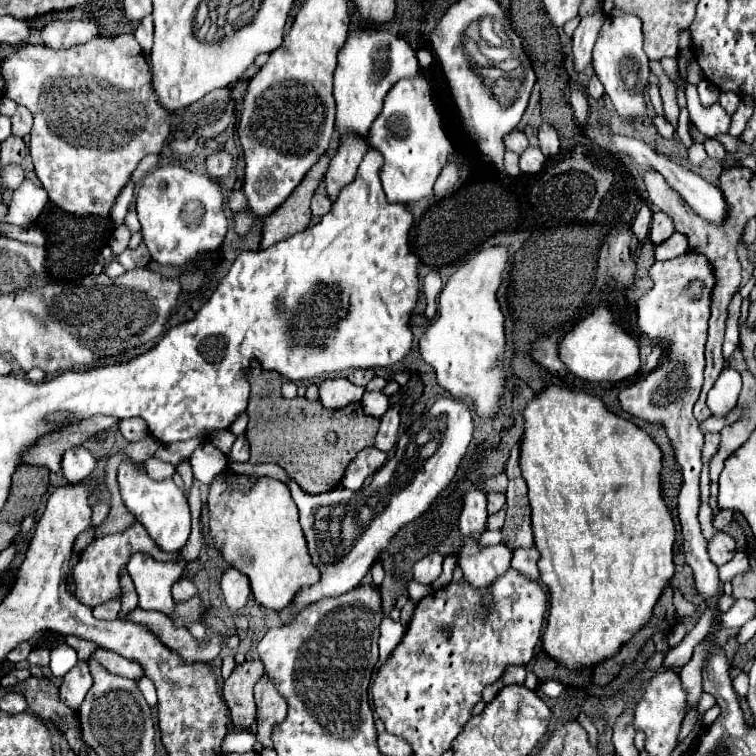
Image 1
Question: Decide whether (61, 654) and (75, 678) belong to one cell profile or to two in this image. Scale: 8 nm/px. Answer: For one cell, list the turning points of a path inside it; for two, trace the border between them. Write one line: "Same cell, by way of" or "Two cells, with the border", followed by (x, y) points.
Two cells, with the border (60, 680), (64, 678), (64, 675), (66, 675), (66, 673), (68, 673), (70, 669), (73, 669), (80, 662)

